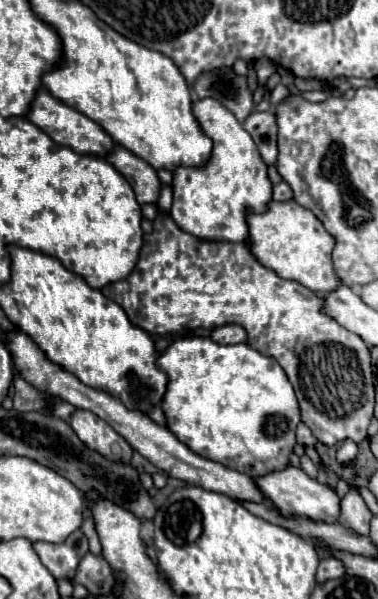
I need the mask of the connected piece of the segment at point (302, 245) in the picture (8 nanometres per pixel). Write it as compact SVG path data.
M295 200L267 204L267 210L261 214L247 212L247 226L249 236L245 244L249 246L251 254L261 262L261 266L275 270L277 276L295 280L307 286L313 292L331 292L339 286L333 266L331 266L331 248L335 240L325 232L323 224L311 210L305 210Z

